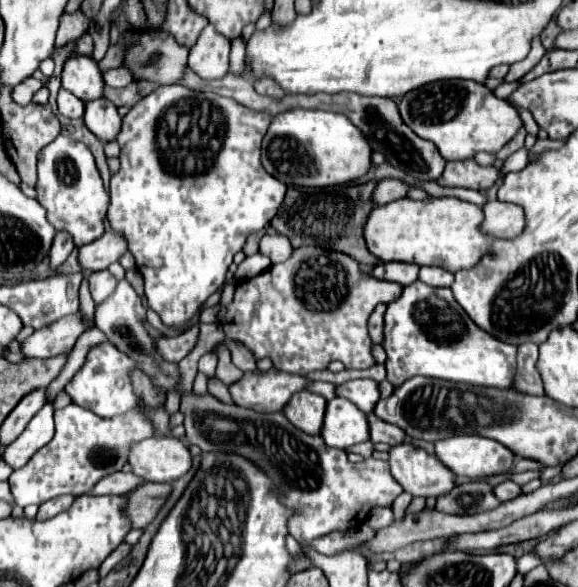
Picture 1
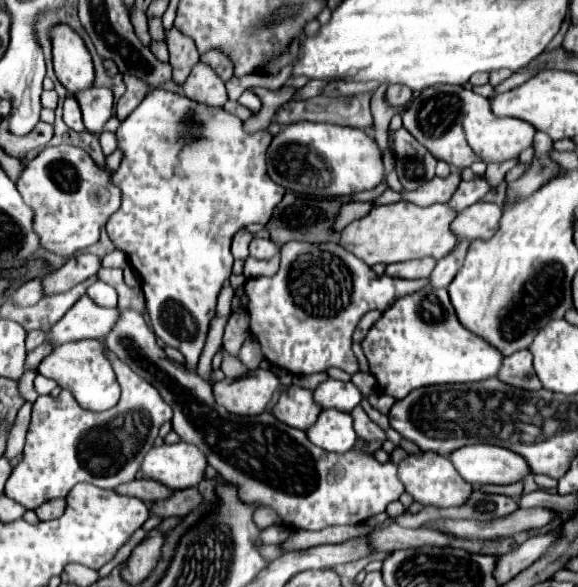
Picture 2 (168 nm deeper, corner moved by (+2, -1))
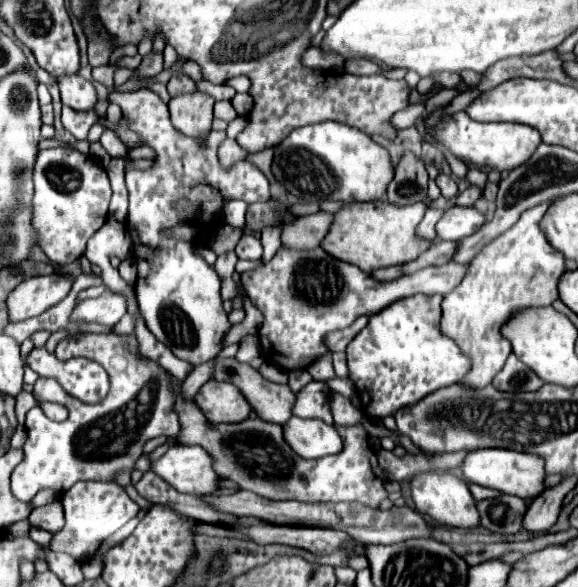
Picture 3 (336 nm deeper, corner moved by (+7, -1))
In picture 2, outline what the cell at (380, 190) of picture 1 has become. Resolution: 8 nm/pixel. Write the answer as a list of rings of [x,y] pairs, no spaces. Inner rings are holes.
[[[347,202],[341,206],[341,212],[337,216],[337,222],[335,222],[335,230],[341,232],[351,220],[357,220],[357,218],[363,218],[375,204],[373,202]]]

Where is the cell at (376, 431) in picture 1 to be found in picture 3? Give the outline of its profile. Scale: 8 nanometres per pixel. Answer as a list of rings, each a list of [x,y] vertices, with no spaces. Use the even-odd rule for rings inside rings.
[[[330,392],[330,408],[332,408],[332,418],[336,424],[342,426],[352,426],[362,418],[362,412],[356,410],[348,398],[340,396],[338,392]]]

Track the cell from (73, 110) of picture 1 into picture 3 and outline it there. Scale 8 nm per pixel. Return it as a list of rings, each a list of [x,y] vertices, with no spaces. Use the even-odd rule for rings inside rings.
[[[68,106],[62,108],[62,124],[64,128],[78,140],[86,140],[88,130],[98,122],[98,114],[92,112],[76,112]]]

